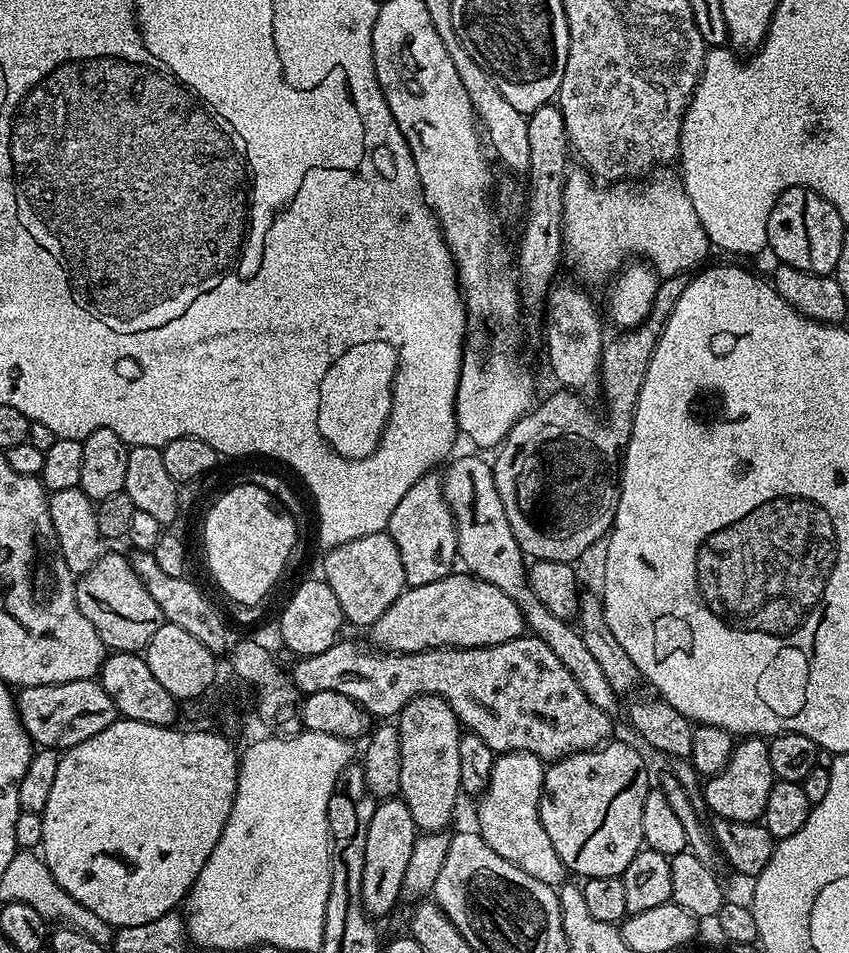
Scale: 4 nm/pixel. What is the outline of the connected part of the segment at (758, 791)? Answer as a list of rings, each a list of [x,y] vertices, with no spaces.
[[[744,738],[732,749],[732,757],[717,776],[707,777],[704,788],[704,804],[721,820],[737,820],[743,824],[759,821],[766,810],[766,798],[774,783],[770,766],[768,740],[764,738]]]

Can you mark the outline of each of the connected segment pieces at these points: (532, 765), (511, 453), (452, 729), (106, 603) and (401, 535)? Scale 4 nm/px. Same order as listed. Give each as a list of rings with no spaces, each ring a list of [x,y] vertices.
[[[529,752],[497,755],[487,790],[479,797],[476,824],[480,836],[506,862],[518,866],[538,882],[559,886],[565,883],[566,869],[558,850],[550,843],[540,817],[540,789],[544,786],[545,761]]]
[[[684,274],[663,277],[656,285],[654,306],[646,319],[637,328],[621,331],[617,340],[605,343],[599,382],[602,392],[604,388],[604,420],[599,420],[577,393],[556,390],[560,392],[533,407],[499,445],[496,460],[491,461],[494,486],[498,486],[510,530],[527,557],[572,564],[611,532],[620,501],[622,450],[632,433],[638,394],[664,324],[688,282]]]
[[[419,696],[401,710],[398,727],[402,746],[399,799],[406,802],[410,818],[421,833],[445,831],[462,797],[458,770],[460,720],[441,696]]]
[[[105,551],[98,562],[77,579],[76,601],[90,626],[98,630],[105,649],[112,652],[143,653],[150,638],[154,638],[166,622],[162,610],[158,610],[158,602],[154,602],[150,590],[142,586],[142,578],[134,570],[131,559],[120,552]]]
[[[435,471],[427,472],[414,482],[414,486],[410,486],[410,490],[406,490],[402,502],[398,502],[398,506],[394,506],[394,514],[390,514],[386,531],[398,546],[407,587],[438,582],[438,578],[453,571],[458,560],[456,523],[444,497],[443,479]]]

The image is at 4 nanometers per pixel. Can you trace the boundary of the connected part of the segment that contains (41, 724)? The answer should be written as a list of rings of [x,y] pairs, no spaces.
[[[96,678],[20,688],[15,702],[16,710],[20,713],[20,725],[27,730],[33,745],[40,748],[73,748],[78,746],[78,742],[86,742],[86,738],[106,730],[106,726],[118,719],[114,698],[106,694]]]

